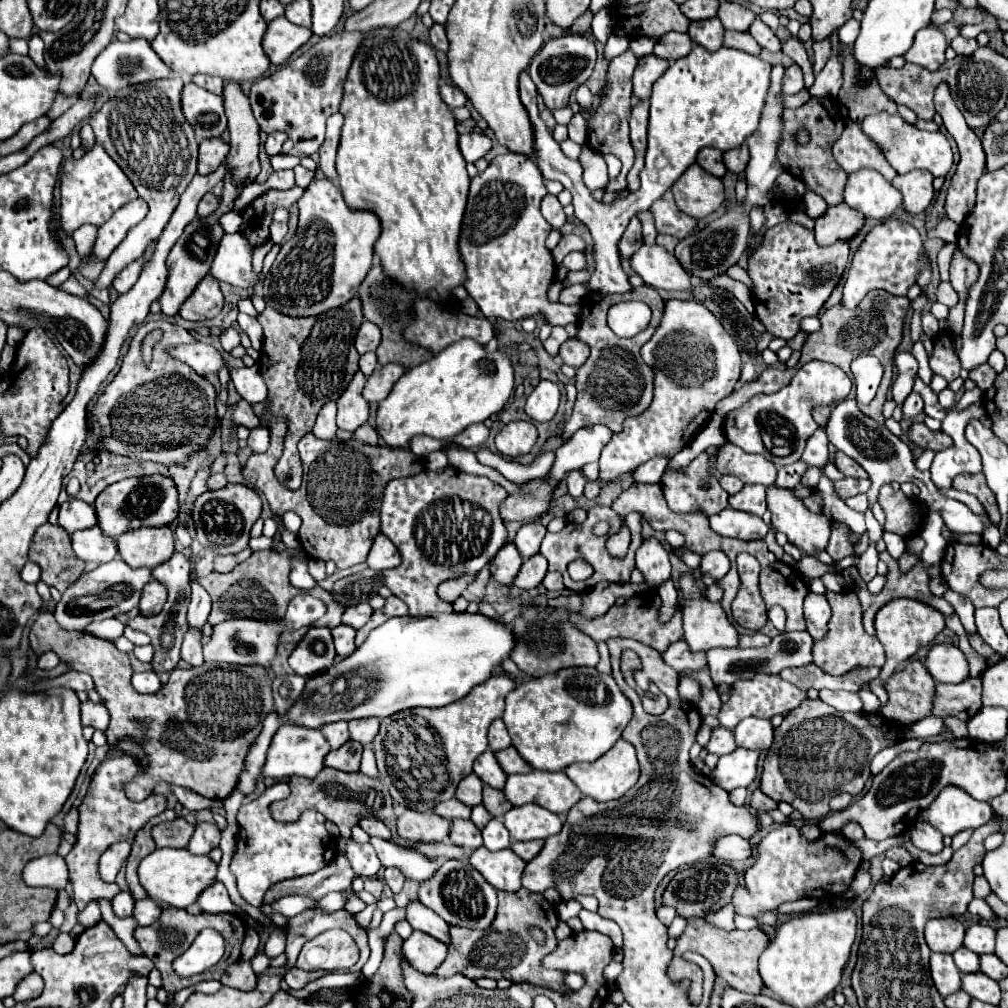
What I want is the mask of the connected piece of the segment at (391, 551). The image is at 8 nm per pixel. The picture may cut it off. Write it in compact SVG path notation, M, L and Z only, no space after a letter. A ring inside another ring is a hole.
M379 533L371 545L369 557L367 557L367 565L369 569L381 571L381 569L389 569L389 567L397 567L401 563L399 551L395 549L395 545L383 535Z

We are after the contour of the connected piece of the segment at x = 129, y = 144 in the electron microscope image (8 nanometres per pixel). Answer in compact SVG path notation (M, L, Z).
M181 77L155 79L147 83L129 85L117 91L103 103L89 119L95 131L97 143L117 161L125 175L133 181L139 197L149 203L147 217L129 229L127 237L115 247L111 257L105 261L101 275L95 279L95 289L109 289L113 279L141 253L147 245L161 235L171 213L175 211L181 193L197 173L197 139L191 125L181 113L181 89L185 81Z

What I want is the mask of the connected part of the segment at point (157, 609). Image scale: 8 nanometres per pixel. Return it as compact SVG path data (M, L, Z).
M149 581L141 593L141 601L139 601L139 611L141 615L153 615L153 613L161 613L163 605L165 605L165 597L167 597L167 589L159 583L159 581Z

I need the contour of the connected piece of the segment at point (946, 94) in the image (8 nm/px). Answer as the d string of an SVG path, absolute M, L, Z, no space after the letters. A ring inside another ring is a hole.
M941 83L935 89L935 111L943 117L943 125L947 127L947 131L951 133L951 137L957 141L957 147L959 147L959 153L961 153L957 171L951 177L951 185L947 189L947 199L945 199L945 213L947 213L947 217L953 219L953 221L957 221L961 225L965 221L965 217L973 209L973 203L975 203L975 197L977 197L977 181L985 173L985 153L983 153L981 139L975 135L973 129L969 129L969 125L965 123L965 117L957 109L947 83Z

